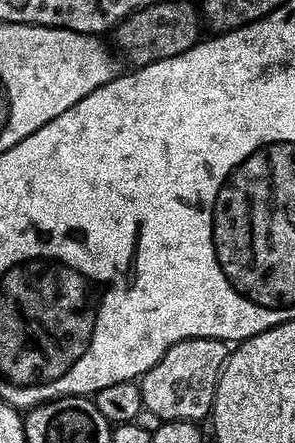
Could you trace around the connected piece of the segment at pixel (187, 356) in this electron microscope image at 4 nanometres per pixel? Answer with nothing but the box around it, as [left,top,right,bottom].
[140,338,227,422]

